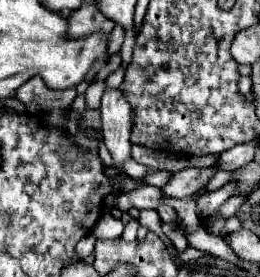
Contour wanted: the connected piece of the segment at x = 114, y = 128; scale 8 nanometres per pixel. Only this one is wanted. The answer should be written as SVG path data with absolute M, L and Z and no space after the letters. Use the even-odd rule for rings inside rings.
M118 89L104 91L102 95L102 137L116 165L130 159L130 103L122 97Z

